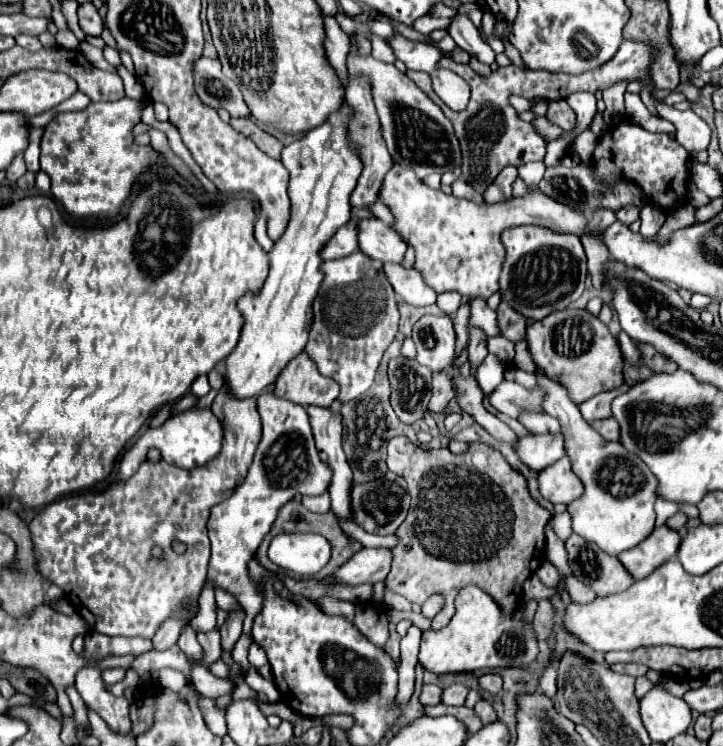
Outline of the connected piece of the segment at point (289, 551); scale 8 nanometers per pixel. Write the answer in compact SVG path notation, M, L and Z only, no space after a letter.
M280 533L272 539L268 557L278 567L309 578L328 563L331 547L322 535Z

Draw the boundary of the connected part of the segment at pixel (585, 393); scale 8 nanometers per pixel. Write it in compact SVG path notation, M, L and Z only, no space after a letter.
M562 309L550 313L546 319L530 321L526 341L536 369L550 381L560 383L574 403L582 403L624 383L622 353L616 339L610 335L608 327L586 309Z

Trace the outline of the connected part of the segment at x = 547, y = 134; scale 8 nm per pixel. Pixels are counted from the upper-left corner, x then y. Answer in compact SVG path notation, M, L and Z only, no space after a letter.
M536 117L536 119L532 121L532 125L534 125L536 133L538 133L540 137L544 137L546 141L554 141L554 139L560 137L560 133L562 133L562 129L560 129L558 125L550 123L546 117Z

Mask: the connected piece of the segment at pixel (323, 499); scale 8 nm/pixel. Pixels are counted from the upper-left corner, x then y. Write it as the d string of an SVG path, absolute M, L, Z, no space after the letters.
M318 495L318 497L302 497L302 505L316 514L324 514L330 511L330 495Z

